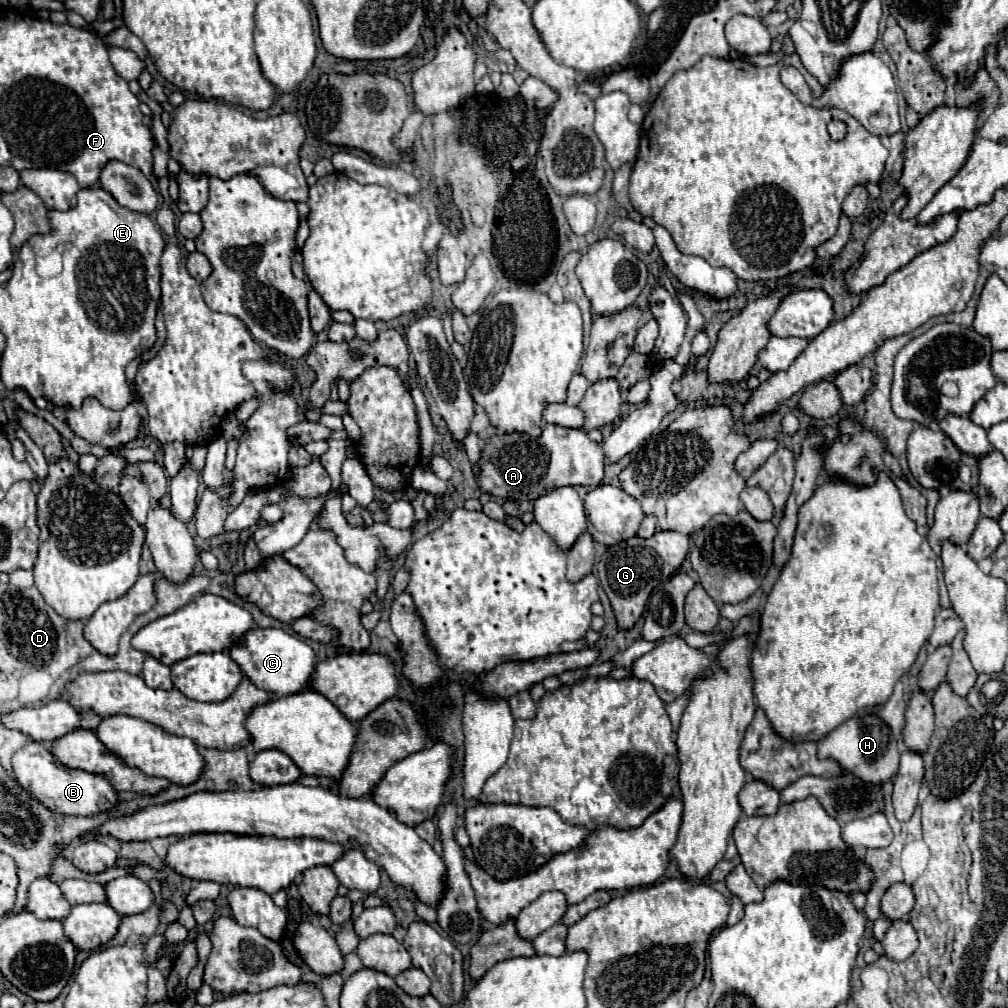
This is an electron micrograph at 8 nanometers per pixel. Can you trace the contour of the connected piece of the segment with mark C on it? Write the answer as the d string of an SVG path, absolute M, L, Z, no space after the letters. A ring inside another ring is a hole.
M249 629L241 641L229 647L229 653L233 661L237 661L241 673L253 685L257 685L257 689L275 693L279 697L305 689L315 663L313 649L303 639L293 637L283 629Z

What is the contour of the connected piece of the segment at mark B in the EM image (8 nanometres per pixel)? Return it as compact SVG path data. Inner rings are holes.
M31 741L29 745L15 751L11 765L21 789L25 789L29 797L37 797L49 811L63 815L97 815L117 803L117 795L105 777L65 767L63 763L55 761L53 755L37 741Z

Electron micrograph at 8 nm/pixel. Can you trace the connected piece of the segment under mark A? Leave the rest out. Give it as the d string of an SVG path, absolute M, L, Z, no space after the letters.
M545 425L543 433L535 439L525 433L497 433L493 435L479 459L479 487L483 493L499 499L535 501L537 497L551 493L559 487L589 487L599 485L603 479L603 451L599 443L593 443L581 429L565 429L557 425Z

